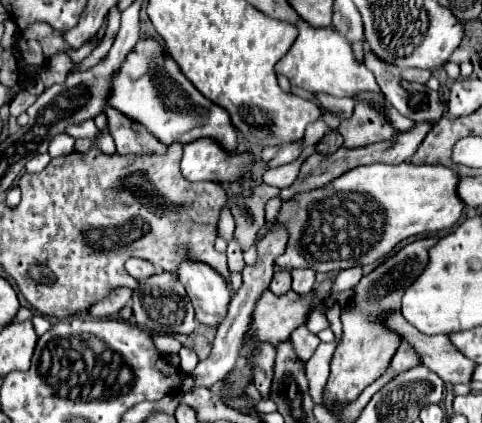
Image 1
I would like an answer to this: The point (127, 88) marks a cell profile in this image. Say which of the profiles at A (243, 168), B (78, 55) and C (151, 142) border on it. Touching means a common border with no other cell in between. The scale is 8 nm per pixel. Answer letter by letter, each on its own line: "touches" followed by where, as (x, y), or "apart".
A: touches (213, 141)
B: apart
C: touches (139, 123)

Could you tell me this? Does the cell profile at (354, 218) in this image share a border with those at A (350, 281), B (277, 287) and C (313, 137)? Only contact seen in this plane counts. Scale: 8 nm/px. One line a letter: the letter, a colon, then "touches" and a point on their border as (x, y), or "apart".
A: touches (351, 267)
B: touches (284, 268)
C: apart

